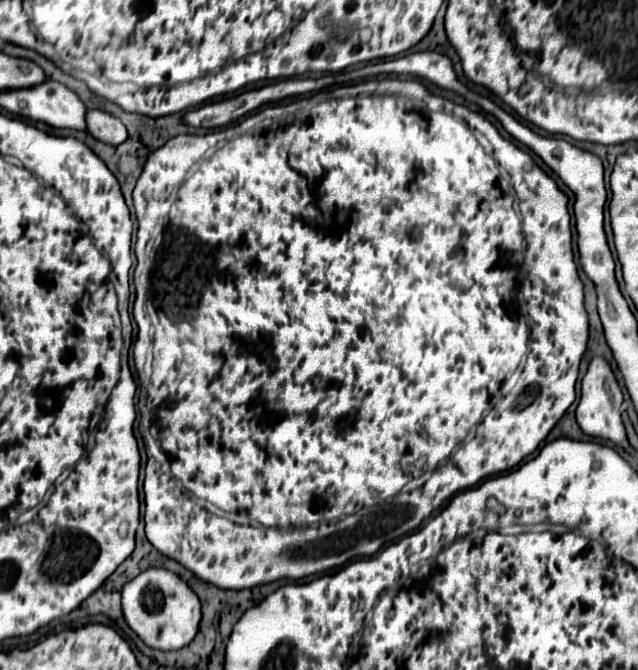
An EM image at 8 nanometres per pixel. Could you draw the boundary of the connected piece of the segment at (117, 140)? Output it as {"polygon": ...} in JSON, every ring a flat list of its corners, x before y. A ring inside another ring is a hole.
{"polygon":[[89,110,87,112,87,130,93,138,97,138,105,144,111,144,111,146,123,144,129,136,125,124,117,116,103,112,103,110]]}

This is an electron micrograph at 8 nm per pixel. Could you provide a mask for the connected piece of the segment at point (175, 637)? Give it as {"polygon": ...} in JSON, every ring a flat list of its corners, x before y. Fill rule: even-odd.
{"polygon":[[149,568,125,584,123,616,147,646,155,650,179,650,187,646,199,630,201,602,175,572,167,568]]}

